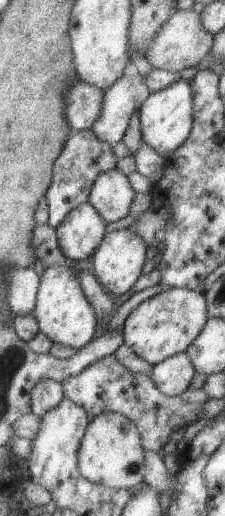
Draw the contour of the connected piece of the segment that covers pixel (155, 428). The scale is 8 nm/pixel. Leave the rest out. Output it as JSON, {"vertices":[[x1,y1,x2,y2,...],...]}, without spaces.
{"vertices":[[114,353,89,364,60,384,63,396,81,406,88,416,95,417,103,412,125,416,136,427,144,451,158,452,163,448,172,429,177,426,186,427,187,423,193,422,198,408,208,399,202,388,186,389,182,394,166,396,156,388,149,376,132,374,124,368]]}

